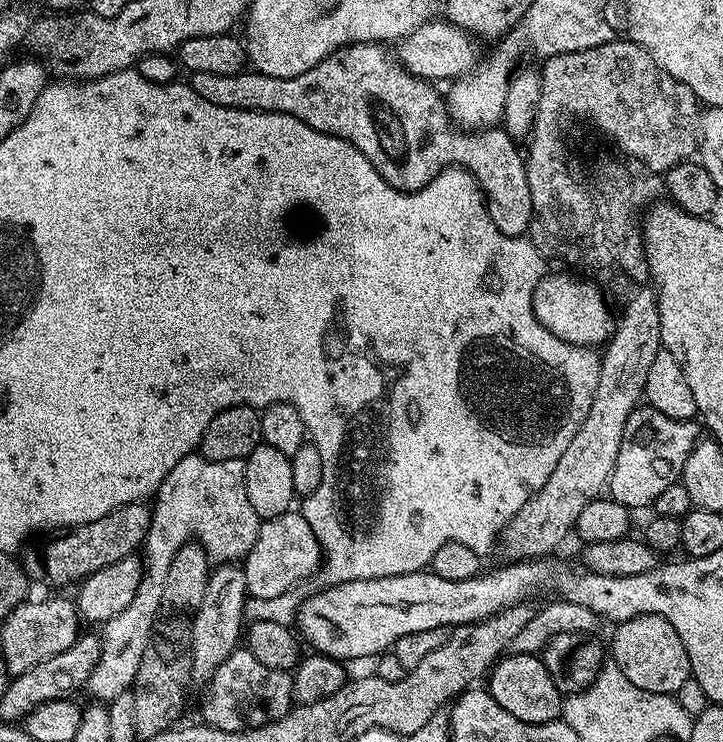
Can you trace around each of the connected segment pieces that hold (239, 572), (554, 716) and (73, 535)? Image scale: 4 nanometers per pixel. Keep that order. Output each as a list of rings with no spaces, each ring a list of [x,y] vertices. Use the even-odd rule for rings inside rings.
[[[229,562],[213,567],[206,582],[206,595],[202,597],[202,606],[194,609],[192,620],[192,679],[200,686],[207,685],[208,679],[230,658],[242,640],[246,628],[244,603],[249,603],[246,574],[239,563]]]
[[[517,652],[500,656],[487,673],[486,687],[494,702],[498,702],[506,714],[514,714],[518,722],[545,724],[561,719],[562,693],[554,686],[554,678],[550,678],[550,670],[546,670],[539,655]]]
[[[137,502],[115,508],[110,514],[98,518],[92,524],[82,524],[65,531],[57,540],[44,548],[44,572],[56,584],[81,582],[103,568],[123,565],[127,556],[141,551],[150,530],[152,509],[147,503]]]

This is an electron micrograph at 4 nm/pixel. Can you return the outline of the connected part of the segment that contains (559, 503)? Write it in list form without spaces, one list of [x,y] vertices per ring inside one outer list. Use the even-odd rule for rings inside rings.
[[[640,286],[628,300],[624,313],[619,313],[611,336],[602,348],[600,357],[600,381],[590,410],[574,438],[570,438],[570,446],[558,458],[558,466],[550,478],[541,486],[536,495],[531,496],[514,514],[514,518],[498,540],[504,543],[505,557],[513,561],[548,558],[552,552],[576,527],[578,514],[592,500],[601,499],[600,492],[609,487],[612,471],[618,462],[618,450],[622,446],[622,438],[626,430],[626,422],[635,408],[641,407],[644,400],[646,373],[654,363],[656,355],[662,351],[660,339],[662,326],[658,318],[656,305],[656,289],[652,286]]]

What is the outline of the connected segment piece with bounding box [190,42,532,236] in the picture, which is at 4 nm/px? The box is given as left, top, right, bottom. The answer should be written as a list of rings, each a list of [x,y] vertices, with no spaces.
[[[367,42],[364,44],[348,44],[339,48],[337,52],[330,53],[318,66],[306,70],[306,74],[298,74],[298,78],[279,80],[259,74],[241,74],[227,76],[226,74],[198,74],[191,73],[190,83],[192,89],[206,102],[214,102],[214,106],[227,108],[250,108],[258,112],[291,112],[299,113],[307,120],[312,128],[325,132],[331,136],[342,138],[350,142],[371,164],[379,165],[380,161],[380,124],[384,116],[380,112],[404,112],[404,128],[408,133],[404,140],[408,144],[424,144],[424,152],[432,159],[433,169],[443,170],[453,166],[465,168],[478,182],[484,192],[484,203],[488,205],[488,213],[498,226],[498,230],[507,236],[522,236],[531,226],[531,196],[530,182],[524,165],[525,157],[522,148],[515,144],[517,141],[509,131],[500,126],[481,128],[479,130],[461,130],[448,115],[448,105],[445,97],[435,92],[429,81],[421,80],[406,71],[403,64],[395,55],[388,56],[383,43]]]

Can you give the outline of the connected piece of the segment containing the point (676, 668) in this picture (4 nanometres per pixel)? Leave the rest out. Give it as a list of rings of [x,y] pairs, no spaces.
[[[635,616],[629,620],[619,621],[615,625],[616,633],[610,640],[611,659],[638,686],[638,690],[646,690],[654,694],[673,695],[682,690],[682,682],[692,679],[690,658],[686,654],[686,646],[682,646],[682,638],[678,638],[678,630],[666,622],[661,616]]]

